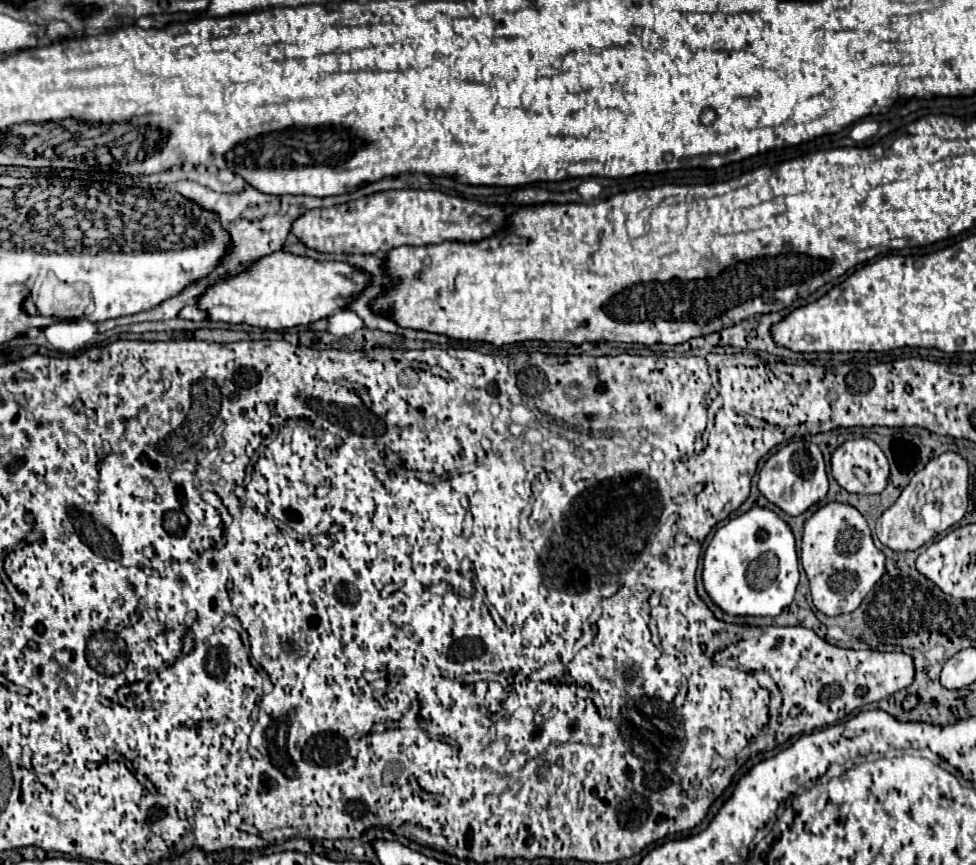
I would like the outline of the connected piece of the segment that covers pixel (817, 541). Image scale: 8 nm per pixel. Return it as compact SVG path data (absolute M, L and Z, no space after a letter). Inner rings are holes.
M827 503L819 507L803 527L801 563L809 577L813 603L825 615L855 611L863 597L885 573L885 555L875 547L865 517L847 503ZM837 541L837 553L835 553Z

